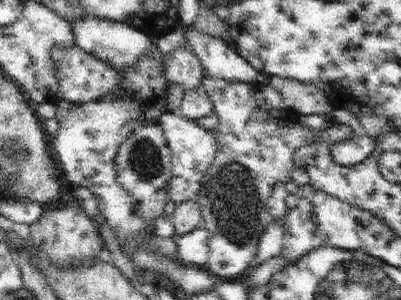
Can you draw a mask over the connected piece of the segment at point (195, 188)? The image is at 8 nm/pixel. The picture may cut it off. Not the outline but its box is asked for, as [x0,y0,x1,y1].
[158,113,217,206]

